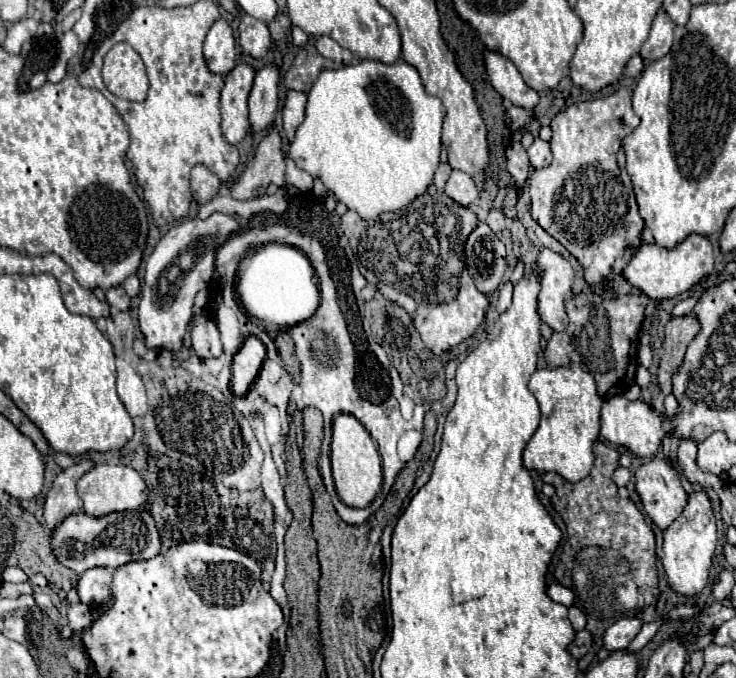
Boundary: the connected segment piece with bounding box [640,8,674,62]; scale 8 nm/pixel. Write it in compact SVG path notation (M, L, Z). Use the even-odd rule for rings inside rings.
M660 8L654 22L652 22L650 36L640 50L640 56L646 62L652 62L652 60L658 60L658 58L666 56L670 52L670 46L672 46L672 34L674 34L674 22L666 14L666 10Z

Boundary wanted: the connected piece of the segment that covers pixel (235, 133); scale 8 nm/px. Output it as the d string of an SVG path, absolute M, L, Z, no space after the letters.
M238 64L224 78L220 96L222 136L228 144L238 144L248 134L248 94L252 90L254 70L248 64Z

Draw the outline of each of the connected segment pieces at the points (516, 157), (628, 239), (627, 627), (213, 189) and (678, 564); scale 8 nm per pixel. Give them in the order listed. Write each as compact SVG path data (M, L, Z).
M506 150L506 158L508 158L508 172L512 174L512 178L516 180L516 186L522 186L528 170L530 170L530 162L528 162L528 154L526 150Z
M614 92L606 98L572 104L564 112L558 112L552 118L554 134L550 140L554 160L550 166L534 170L534 174L530 176L532 218L578 258L578 262L584 266L588 284L592 286L598 286L606 276L620 276L622 268L642 242L640 234L644 228L644 220L638 214L630 176L626 170L620 170L616 162L622 140L640 124L640 118L632 110L630 98L632 92Z
M632 616L632 618L622 618L616 624L612 624L606 634L604 634L604 646L612 652L612 650L624 650L628 648L628 644L632 642L632 638L640 632L642 628L642 618L640 616Z
M194 166L192 174L190 174L190 188L194 194L194 200L198 204L206 204L210 198L214 198L218 194L220 188L220 178L210 172L206 166Z
M700 488L688 496L682 514L664 530L662 566L666 570L668 584L672 586L672 590L684 596L698 594L708 580L714 550L716 550L716 518L712 510L712 498L706 490Z

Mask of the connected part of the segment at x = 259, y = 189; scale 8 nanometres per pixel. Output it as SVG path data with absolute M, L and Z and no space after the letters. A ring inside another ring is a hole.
M276 124L268 132L268 136L258 144L254 158L246 164L244 174L232 186L230 194L236 200L258 198L266 192L270 182L274 182L278 186L286 186L286 190L292 192L292 186L286 184L286 164L284 164L284 152L282 152L282 138L280 138Z

